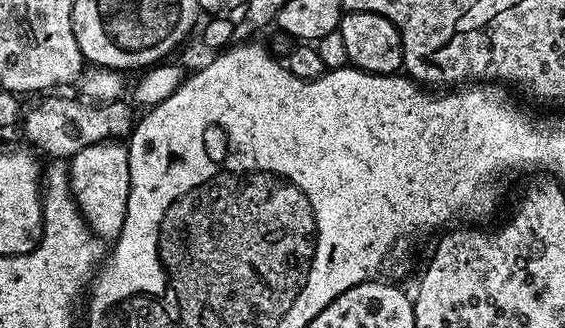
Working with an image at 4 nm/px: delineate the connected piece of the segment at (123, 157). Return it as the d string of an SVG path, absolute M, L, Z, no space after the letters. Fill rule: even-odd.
M116 141L99 142L69 160L71 193L89 227L104 240L119 237L128 208L129 162L127 146Z

